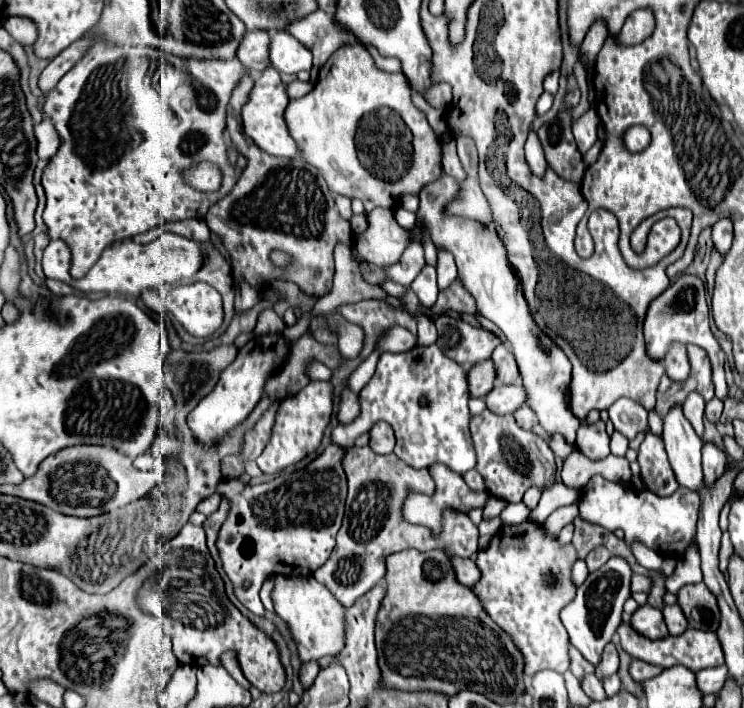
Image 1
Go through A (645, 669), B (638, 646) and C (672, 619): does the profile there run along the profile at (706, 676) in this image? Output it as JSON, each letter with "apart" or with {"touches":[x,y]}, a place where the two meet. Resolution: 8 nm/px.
{"A":"apart","B":{"touches":[709,667]},"C":"apart"}

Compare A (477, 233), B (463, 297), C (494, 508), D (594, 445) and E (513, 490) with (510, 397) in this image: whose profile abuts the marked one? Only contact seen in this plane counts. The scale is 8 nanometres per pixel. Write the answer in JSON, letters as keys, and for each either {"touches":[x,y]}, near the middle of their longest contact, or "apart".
{"A":{"touches":[524,390]},"B":"apart","C":"apart","D":"apart","E":{"touches":[497,413]}}

